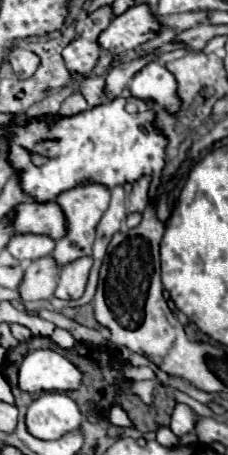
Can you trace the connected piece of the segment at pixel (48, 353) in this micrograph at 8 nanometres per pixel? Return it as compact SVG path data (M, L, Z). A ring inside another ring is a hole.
M36 350L20 366L18 388L24 392L68 392L80 386L80 372L54 350Z

